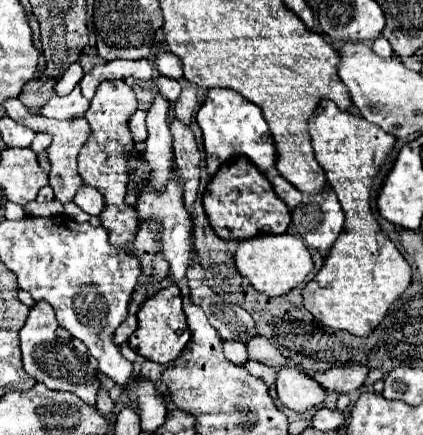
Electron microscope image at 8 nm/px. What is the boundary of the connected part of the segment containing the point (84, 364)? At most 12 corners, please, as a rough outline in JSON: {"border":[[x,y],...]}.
{"border":[[38,301],[20,329],[24,371],[96,407],[96,361],[56,335]]}

